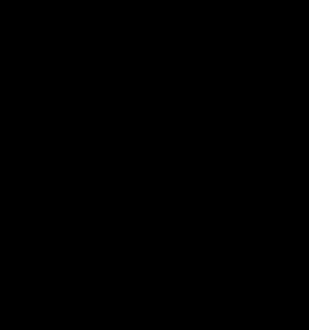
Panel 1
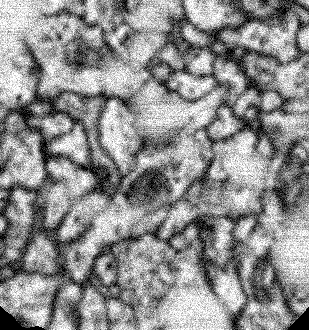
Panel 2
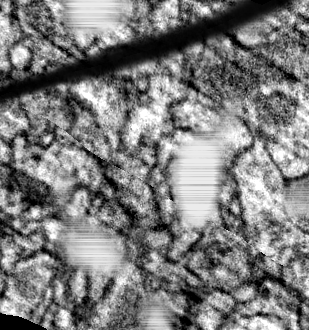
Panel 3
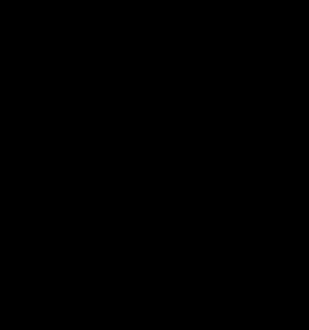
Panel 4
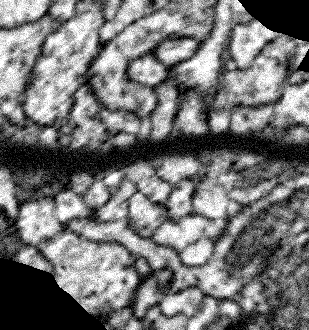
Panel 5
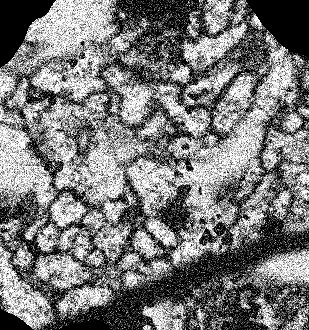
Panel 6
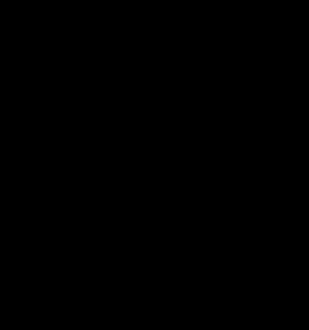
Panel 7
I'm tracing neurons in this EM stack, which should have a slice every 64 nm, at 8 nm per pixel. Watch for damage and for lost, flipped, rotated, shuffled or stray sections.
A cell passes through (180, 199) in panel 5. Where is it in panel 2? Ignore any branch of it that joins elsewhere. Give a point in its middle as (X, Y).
(225, 70)

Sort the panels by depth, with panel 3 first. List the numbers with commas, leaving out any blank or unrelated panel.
3, 6, 2, 5

